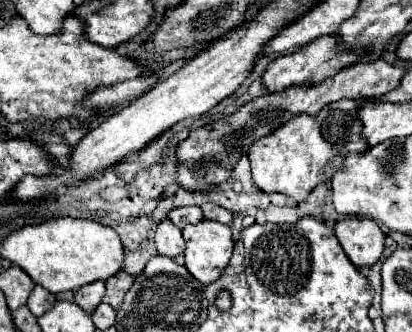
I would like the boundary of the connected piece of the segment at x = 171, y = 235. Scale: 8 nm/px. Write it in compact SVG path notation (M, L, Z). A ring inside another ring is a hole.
M163 219L157 225L155 245L157 245L157 253L165 255L165 257L177 257L177 255L181 255L185 251L181 229L175 227L169 219Z

